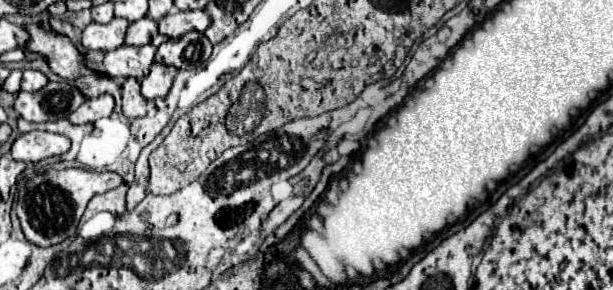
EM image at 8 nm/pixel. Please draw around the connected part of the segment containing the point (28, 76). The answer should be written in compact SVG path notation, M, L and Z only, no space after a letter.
M33 69L23 71L23 81L21 81L21 89L23 91L39 91L47 83L49 83L49 79L41 71L33 71Z

